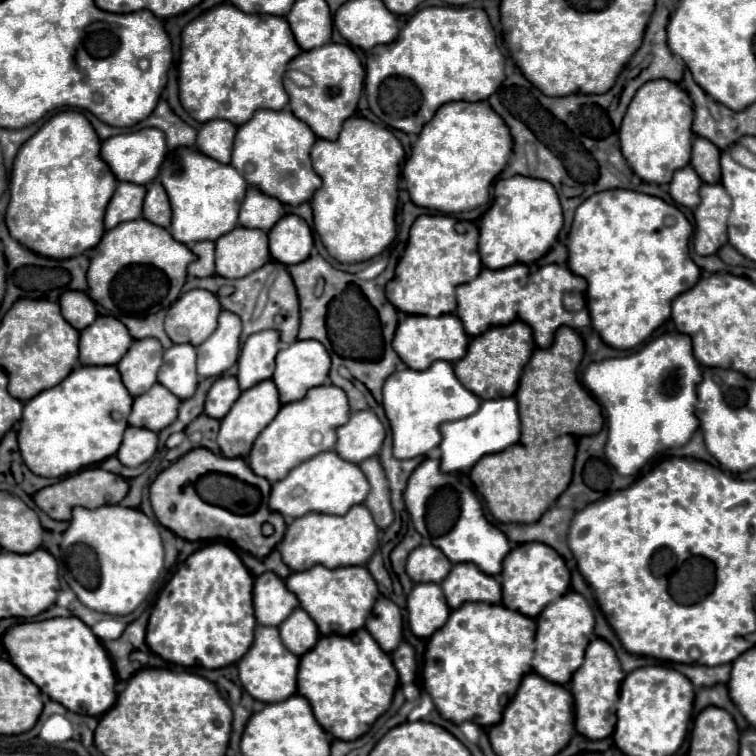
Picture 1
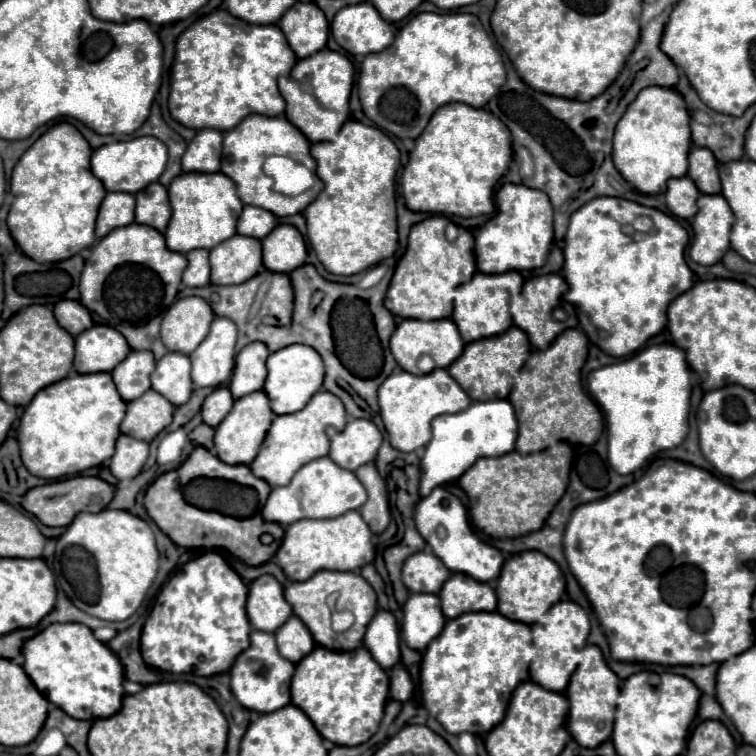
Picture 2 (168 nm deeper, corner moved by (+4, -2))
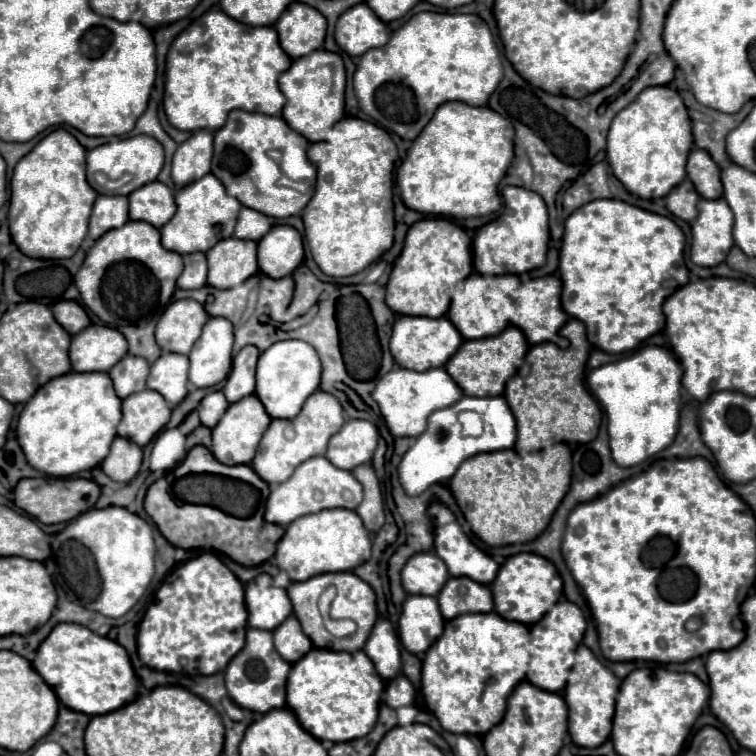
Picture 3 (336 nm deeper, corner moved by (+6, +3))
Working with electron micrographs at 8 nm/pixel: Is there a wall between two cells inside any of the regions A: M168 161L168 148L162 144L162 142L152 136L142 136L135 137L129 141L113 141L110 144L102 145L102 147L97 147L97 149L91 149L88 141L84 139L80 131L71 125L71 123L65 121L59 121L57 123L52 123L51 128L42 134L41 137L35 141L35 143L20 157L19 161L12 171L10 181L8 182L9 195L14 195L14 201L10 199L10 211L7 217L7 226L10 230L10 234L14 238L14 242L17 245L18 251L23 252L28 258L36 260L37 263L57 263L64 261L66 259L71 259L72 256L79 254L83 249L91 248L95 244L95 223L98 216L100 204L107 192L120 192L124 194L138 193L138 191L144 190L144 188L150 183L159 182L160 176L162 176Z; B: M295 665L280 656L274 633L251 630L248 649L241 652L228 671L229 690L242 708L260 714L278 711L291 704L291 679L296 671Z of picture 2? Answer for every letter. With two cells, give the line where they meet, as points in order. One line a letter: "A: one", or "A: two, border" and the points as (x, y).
A: two, border (93, 150), (89, 160), (90, 170), (103, 185), (106, 192)
B: one

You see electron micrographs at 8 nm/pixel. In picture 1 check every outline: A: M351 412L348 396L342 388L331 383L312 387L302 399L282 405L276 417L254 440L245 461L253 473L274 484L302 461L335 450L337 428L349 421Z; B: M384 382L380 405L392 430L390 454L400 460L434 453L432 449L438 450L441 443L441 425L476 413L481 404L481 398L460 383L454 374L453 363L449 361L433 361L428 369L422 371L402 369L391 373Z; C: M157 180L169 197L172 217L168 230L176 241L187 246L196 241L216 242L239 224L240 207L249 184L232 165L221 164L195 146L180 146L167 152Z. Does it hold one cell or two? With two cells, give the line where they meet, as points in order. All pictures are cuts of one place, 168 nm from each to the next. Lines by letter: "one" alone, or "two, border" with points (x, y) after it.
A: one
B: one
C: one

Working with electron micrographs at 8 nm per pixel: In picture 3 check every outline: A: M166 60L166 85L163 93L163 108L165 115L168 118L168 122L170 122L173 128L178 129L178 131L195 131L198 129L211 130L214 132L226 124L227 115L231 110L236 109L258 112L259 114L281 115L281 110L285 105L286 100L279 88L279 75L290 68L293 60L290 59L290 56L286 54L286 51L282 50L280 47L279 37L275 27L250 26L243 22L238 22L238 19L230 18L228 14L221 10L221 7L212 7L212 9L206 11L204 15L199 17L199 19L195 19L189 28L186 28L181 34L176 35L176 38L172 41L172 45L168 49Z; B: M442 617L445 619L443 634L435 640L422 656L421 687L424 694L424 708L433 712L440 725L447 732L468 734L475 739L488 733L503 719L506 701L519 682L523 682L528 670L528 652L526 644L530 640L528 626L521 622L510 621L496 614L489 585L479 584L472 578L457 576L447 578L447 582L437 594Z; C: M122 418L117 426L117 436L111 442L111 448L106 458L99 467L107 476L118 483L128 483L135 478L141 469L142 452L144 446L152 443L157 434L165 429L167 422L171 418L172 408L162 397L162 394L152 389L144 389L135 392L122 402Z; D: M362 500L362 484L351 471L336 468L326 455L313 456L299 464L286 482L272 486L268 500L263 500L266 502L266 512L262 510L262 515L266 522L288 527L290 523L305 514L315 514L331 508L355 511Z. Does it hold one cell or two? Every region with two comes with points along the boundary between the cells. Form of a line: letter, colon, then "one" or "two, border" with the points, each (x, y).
A: one
B: two, border (492, 611), (459, 613), (445, 621)
C: two, border (117, 435), (127, 437), (141, 447)
D: one

